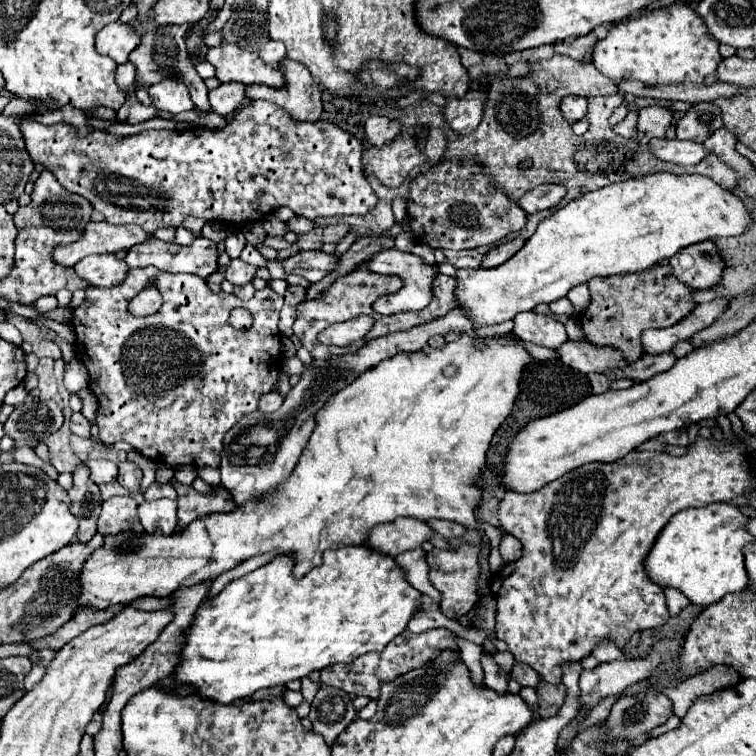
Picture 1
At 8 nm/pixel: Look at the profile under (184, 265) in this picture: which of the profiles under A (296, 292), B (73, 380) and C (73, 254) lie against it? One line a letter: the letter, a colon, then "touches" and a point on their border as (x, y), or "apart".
A: apart
B: apart
C: touches (138, 243)

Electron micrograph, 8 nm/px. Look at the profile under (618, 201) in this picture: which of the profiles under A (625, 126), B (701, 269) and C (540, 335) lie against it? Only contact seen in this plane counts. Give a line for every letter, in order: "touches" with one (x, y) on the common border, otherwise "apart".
A: apart
B: touches (689, 246)
C: touches (522, 312)

